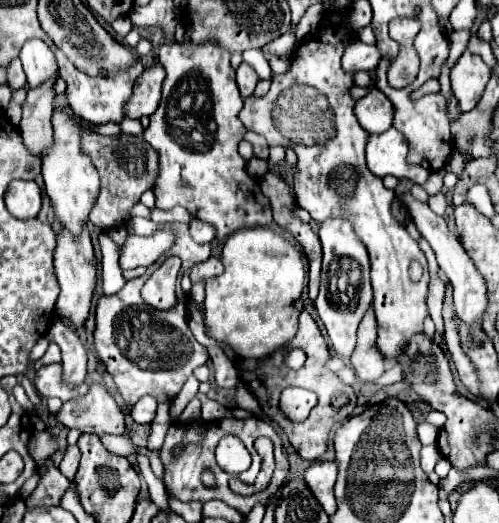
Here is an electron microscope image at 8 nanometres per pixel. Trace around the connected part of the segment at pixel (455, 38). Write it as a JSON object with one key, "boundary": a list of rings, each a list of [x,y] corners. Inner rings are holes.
{"boundary":[[[470,30],[457,31],[449,35],[448,66],[452,66],[456,62],[456,58],[466,50],[470,36],[472,36]]]}

